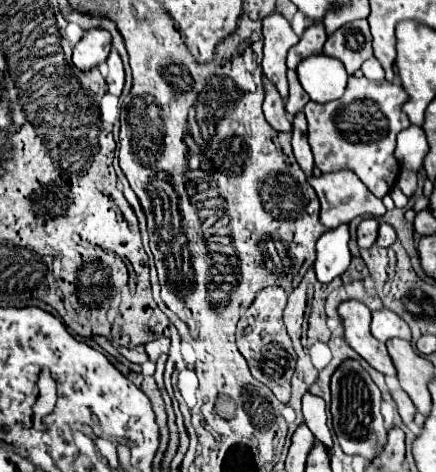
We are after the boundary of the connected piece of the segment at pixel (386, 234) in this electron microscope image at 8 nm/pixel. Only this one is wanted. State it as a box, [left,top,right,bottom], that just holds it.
[377,221,397,247]

